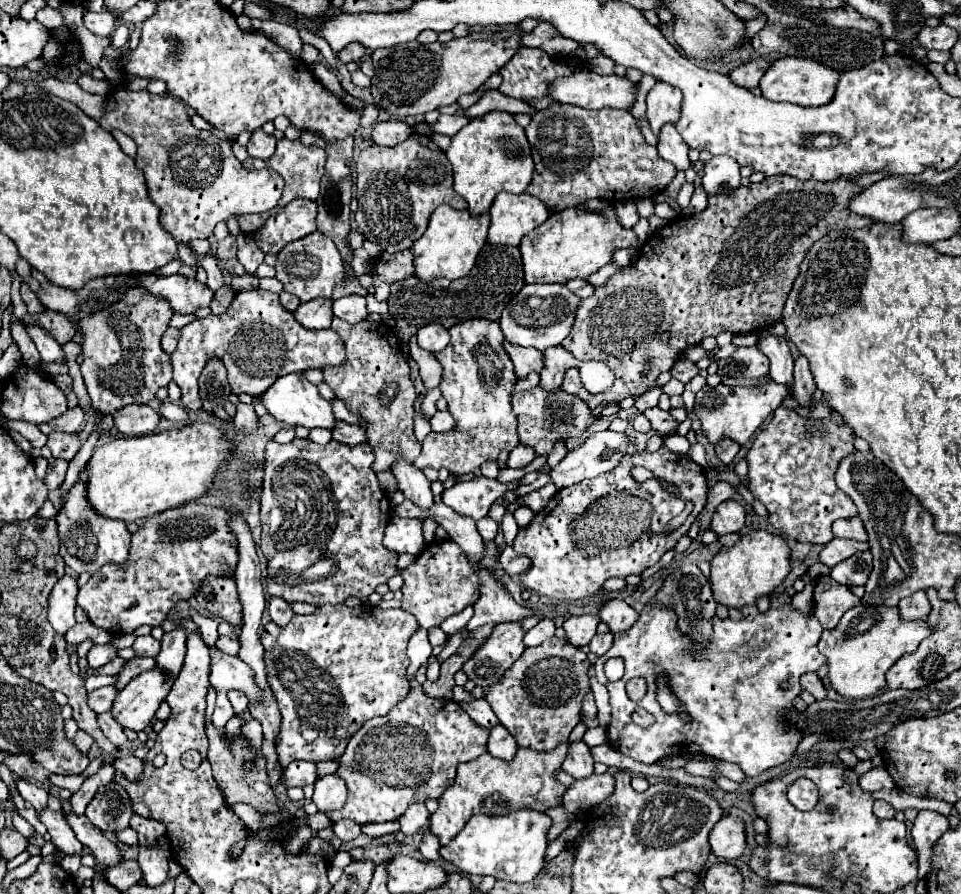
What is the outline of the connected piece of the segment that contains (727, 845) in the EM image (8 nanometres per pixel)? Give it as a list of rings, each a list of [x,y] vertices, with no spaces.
[[[724,816],[710,832],[710,848],[718,858],[738,858],[746,850],[744,820],[736,816]]]

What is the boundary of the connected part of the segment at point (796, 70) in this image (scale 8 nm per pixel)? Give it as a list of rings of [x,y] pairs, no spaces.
[[[778,58],[770,64],[766,74],[760,80],[760,90],[762,96],[774,102],[792,102],[798,106],[824,106],[832,100],[836,82],[838,82],[838,72],[832,68],[826,68],[814,60],[806,58]]]

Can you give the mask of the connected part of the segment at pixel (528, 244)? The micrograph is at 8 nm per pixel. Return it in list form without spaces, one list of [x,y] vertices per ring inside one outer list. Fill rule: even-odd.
[[[580,206],[552,212],[550,218],[540,224],[540,228],[524,236],[520,242],[524,280],[526,284],[566,284],[572,278],[586,280],[590,274],[610,264],[612,254],[618,248],[638,248],[638,238],[634,236],[634,232],[622,228],[616,222],[612,208],[606,208],[602,212],[590,212]]]

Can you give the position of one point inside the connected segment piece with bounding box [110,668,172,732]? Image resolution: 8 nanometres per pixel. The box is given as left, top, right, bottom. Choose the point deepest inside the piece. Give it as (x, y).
(134, 707)

